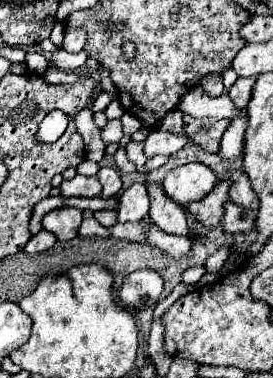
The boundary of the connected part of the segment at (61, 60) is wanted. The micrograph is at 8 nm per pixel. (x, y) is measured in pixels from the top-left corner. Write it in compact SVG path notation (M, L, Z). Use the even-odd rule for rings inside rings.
M59 49L59 51L53 55L53 63L55 63L55 67L59 67L59 69L75 71L75 69L79 69L79 67L85 65L87 57L89 57L87 51L79 51L79 53L75 55L75 53L67 53L67 51Z

